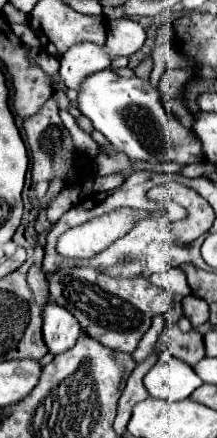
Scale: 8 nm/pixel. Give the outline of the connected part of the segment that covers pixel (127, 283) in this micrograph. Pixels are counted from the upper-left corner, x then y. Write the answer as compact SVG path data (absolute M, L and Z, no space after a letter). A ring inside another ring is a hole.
M64 267L56 273L50 273L48 281L52 301L68 309L88 337L104 343L112 351L134 353L140 339L150 329L152 317L172 309L172 293L152 285L150 297L148 277L108 277L88 267Z

